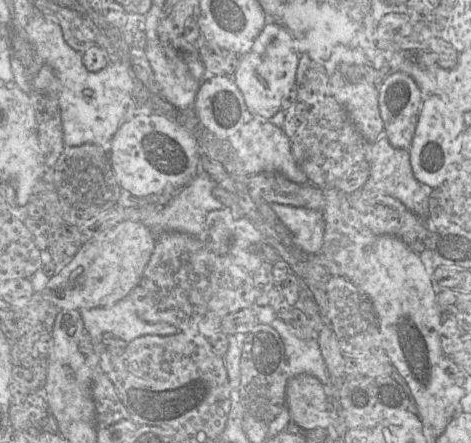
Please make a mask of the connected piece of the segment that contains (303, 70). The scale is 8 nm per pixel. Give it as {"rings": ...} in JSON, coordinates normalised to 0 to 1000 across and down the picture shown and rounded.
{"rings":[[[650,120],[637,124],[633,151],[628,160],[628,181],[624,196],[631,205],[633,230],[643,230],[656,239],[665,239],[686,219],[699,212],[696,183],[699,174],[713,160],[715,153],[703,167],[692,165],[692,156],[684,142],[675,142],[658,131]]]}

